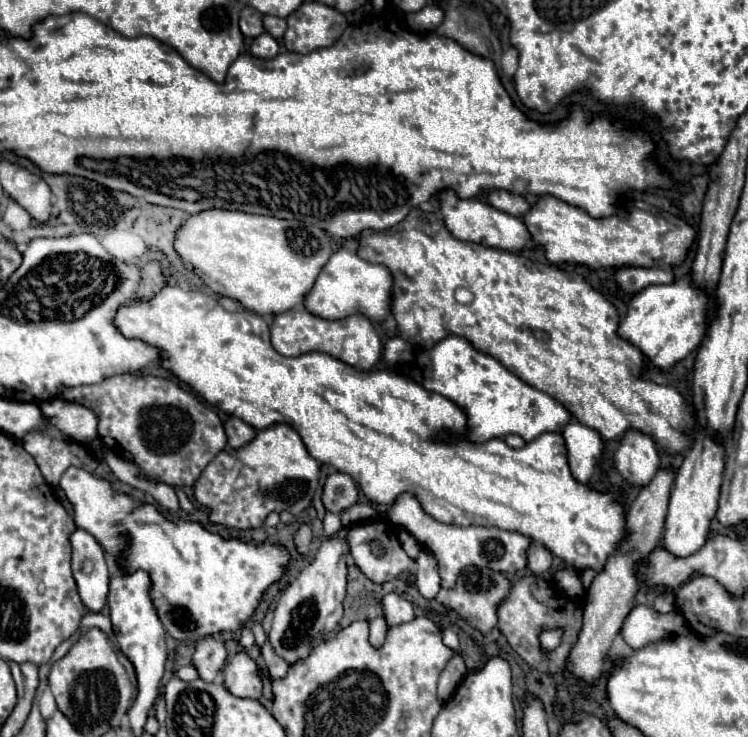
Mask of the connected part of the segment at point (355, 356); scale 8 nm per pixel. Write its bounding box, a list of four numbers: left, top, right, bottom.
[271,310,381,370]

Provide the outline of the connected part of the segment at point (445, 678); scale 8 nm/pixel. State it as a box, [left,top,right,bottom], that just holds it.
[437,652,467,702]

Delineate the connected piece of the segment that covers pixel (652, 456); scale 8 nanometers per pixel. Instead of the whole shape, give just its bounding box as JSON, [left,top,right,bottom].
[615,430,659,486]

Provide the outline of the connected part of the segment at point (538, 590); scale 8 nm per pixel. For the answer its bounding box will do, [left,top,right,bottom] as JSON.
[497,576,583,674]

